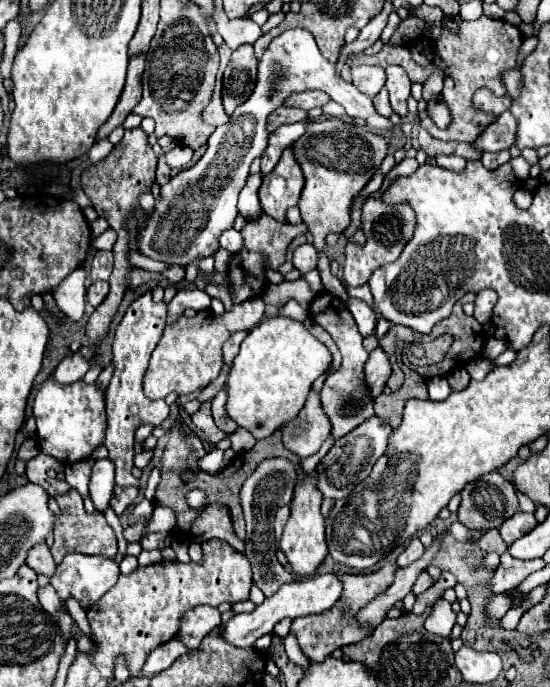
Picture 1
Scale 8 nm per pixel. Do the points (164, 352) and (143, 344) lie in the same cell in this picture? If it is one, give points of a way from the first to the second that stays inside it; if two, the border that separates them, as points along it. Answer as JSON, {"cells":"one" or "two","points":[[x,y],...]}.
{"cells":"two","points":[[165,400],[149,399],[145,395],[142,380],[147,372],[151,355],[159,344],[167,324]]}

